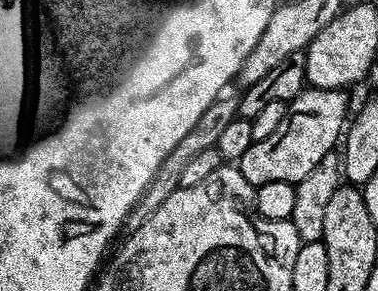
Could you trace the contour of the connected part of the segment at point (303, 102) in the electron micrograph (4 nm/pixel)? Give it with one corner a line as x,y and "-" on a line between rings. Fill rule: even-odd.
310,86
290,101
285,118
277,125
277,130
269,138
261,138
241,154
237,162
239,173
253,186
265,182
289,182
298,184
317,162
332,155
331,147
340,143
349,120
347,112
348,93
343,90
321,90

